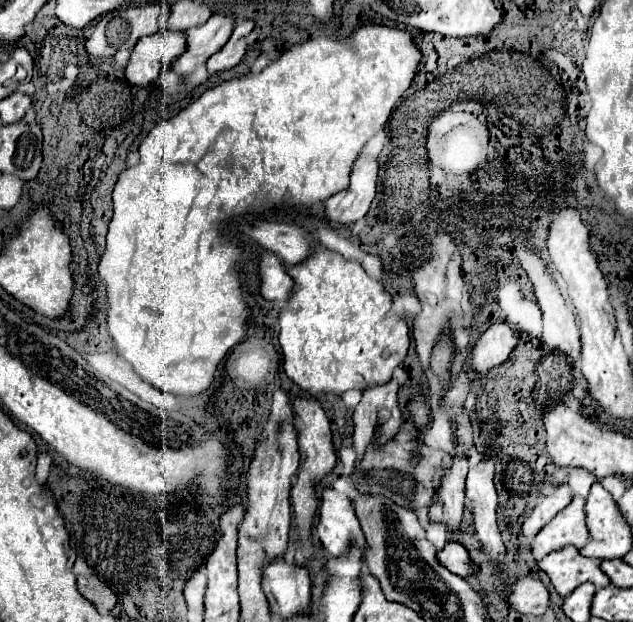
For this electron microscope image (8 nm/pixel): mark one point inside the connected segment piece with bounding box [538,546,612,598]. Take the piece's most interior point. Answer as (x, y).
(567, 568)

